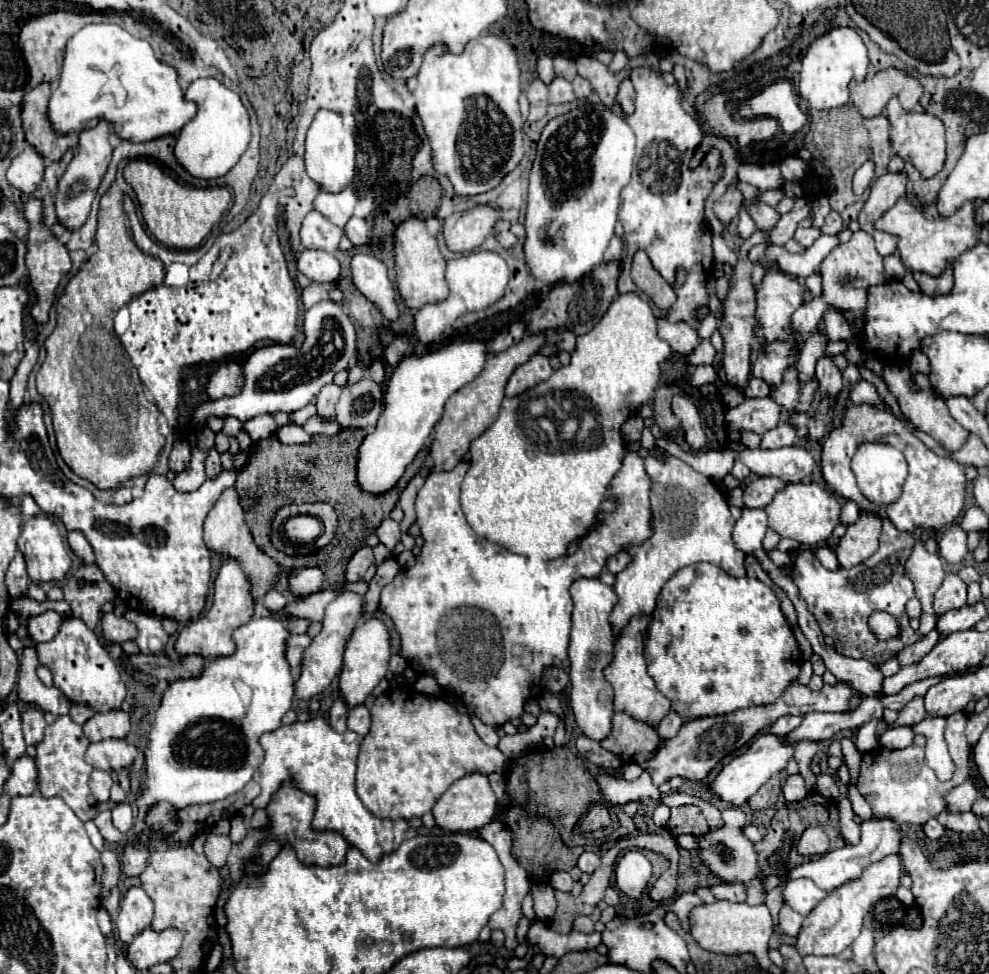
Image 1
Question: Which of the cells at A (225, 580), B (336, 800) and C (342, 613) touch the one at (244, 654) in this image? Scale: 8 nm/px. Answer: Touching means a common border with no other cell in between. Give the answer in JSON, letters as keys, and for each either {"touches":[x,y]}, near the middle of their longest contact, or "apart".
{"A":{"touches":[233,642]},"B":{"touches":[263,749]},"C":{"touches":[293,689]}}

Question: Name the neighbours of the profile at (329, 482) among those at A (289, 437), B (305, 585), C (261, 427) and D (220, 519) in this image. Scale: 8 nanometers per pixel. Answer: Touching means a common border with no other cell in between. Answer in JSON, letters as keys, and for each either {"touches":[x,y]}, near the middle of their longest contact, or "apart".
{"A":{"touches":[291,444]},"B":{"touches":[302,568]},"C":{"touches":[264,438]},"D":{"touches":[247,526]}}

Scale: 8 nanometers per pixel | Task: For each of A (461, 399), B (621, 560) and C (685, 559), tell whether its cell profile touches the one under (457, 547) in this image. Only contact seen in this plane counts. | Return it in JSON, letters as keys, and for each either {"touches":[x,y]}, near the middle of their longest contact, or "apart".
{"A":{"touches":[447,469]},"B":{"touches":[611,555]},"C":{"touches":[649,508]}}

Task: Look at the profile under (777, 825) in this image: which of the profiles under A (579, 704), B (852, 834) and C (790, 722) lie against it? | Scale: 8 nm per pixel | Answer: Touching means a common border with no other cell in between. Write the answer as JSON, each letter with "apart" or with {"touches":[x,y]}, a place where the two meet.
{"A":"apart","B":{"touches":[839,823]},"C":"apart"}

